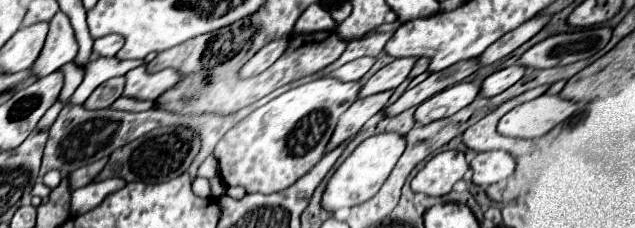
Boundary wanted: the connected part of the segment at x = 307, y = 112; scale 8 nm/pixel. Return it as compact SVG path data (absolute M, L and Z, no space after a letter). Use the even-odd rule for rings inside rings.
M322 77L292 87L242 119L214 149L226 185L240 185L246 193L262 195L288 189L326 155L324 149L328 147L338 119L358 99L360 89L362 85L358 81L344 83L334 77Z

